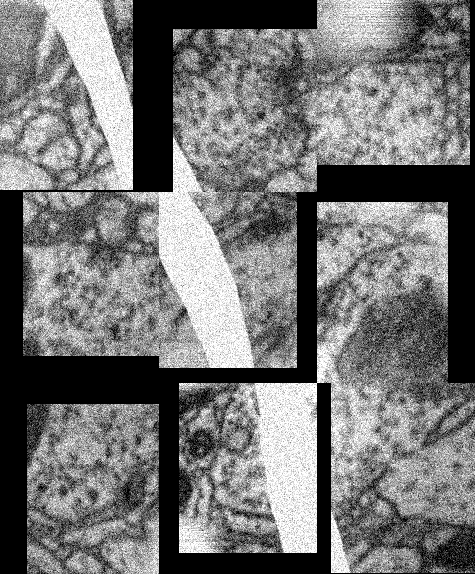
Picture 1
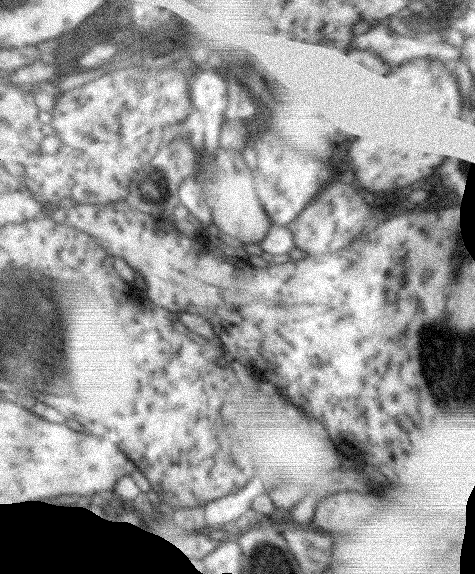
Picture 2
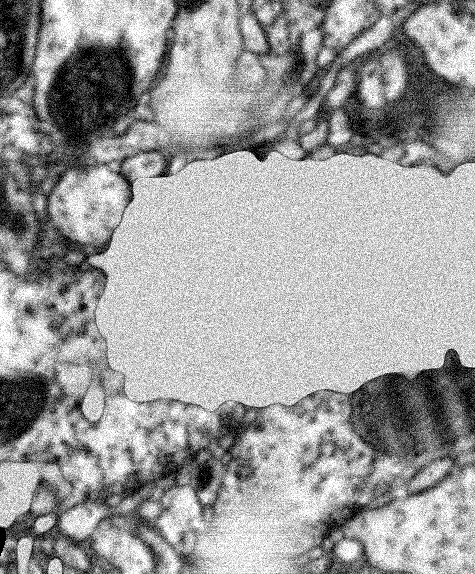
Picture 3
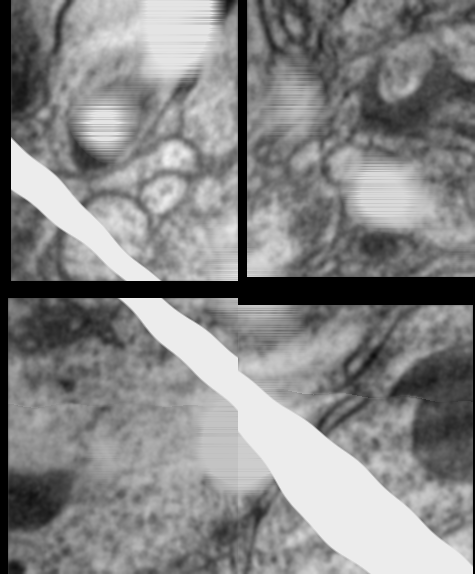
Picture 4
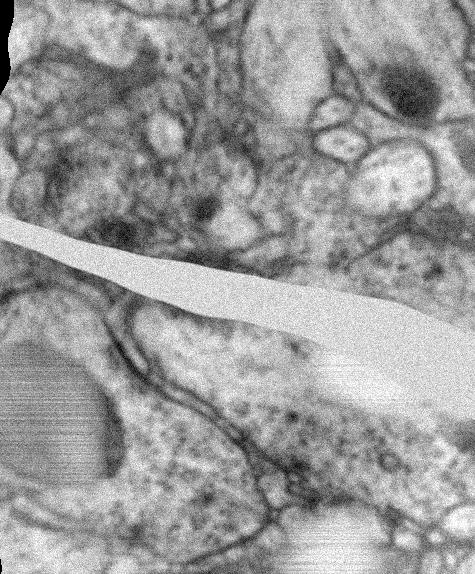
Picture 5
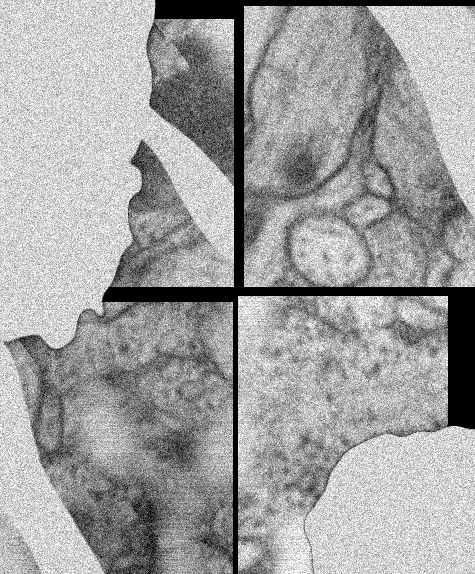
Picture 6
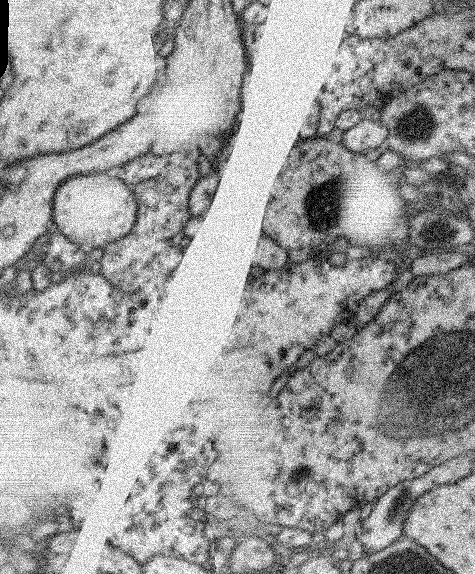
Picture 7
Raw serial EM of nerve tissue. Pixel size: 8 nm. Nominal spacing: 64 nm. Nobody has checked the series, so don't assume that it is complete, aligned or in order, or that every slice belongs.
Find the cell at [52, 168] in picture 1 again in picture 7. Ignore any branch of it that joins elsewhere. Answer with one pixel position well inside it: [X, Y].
[150, 166]

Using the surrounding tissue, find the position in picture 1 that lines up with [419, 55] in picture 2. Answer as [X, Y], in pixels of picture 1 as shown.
[13, 152]

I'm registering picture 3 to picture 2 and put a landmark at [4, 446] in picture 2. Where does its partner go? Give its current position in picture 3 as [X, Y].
[468, 520]

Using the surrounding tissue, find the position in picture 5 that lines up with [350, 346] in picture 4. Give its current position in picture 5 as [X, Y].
[142, 339]

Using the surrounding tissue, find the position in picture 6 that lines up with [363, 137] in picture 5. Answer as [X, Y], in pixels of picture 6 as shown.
[346, 203]

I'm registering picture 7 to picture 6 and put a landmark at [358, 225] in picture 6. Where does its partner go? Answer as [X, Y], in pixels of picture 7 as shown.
[128, 182]

